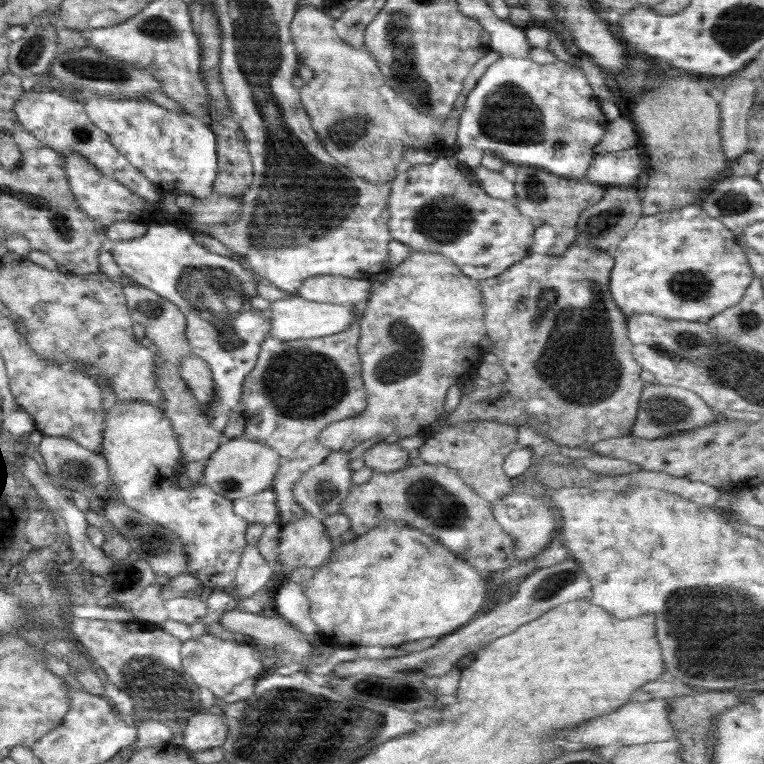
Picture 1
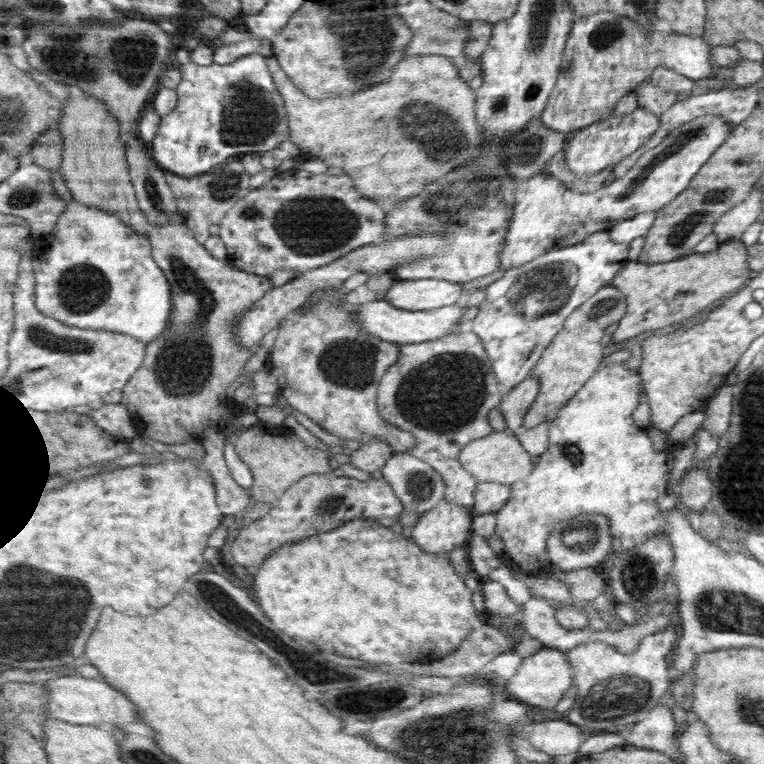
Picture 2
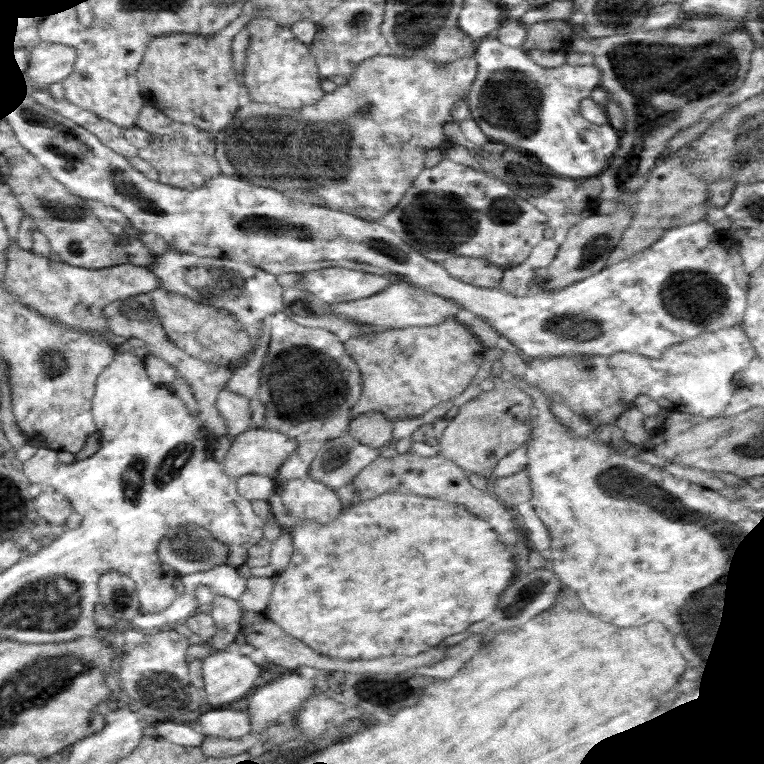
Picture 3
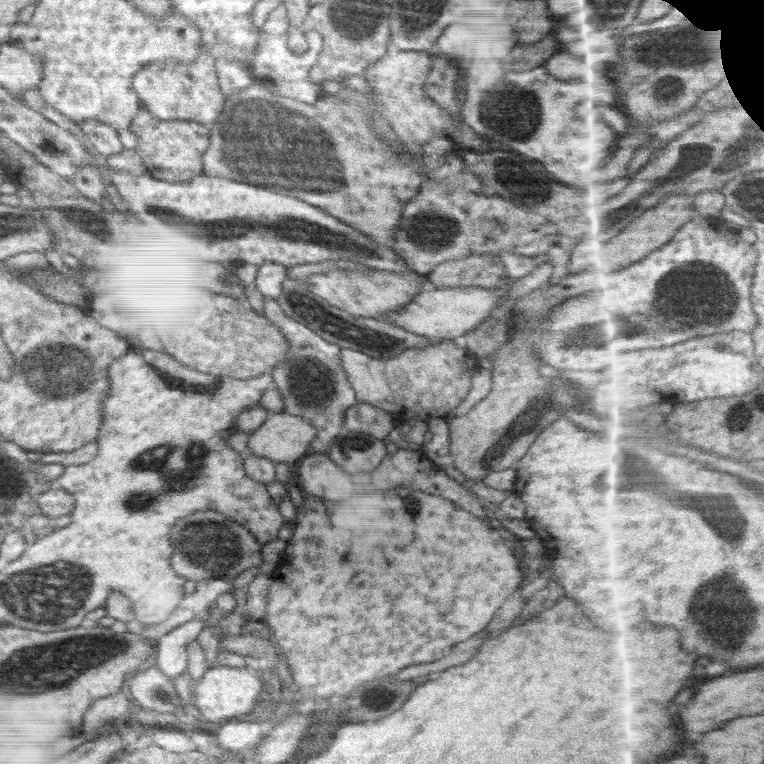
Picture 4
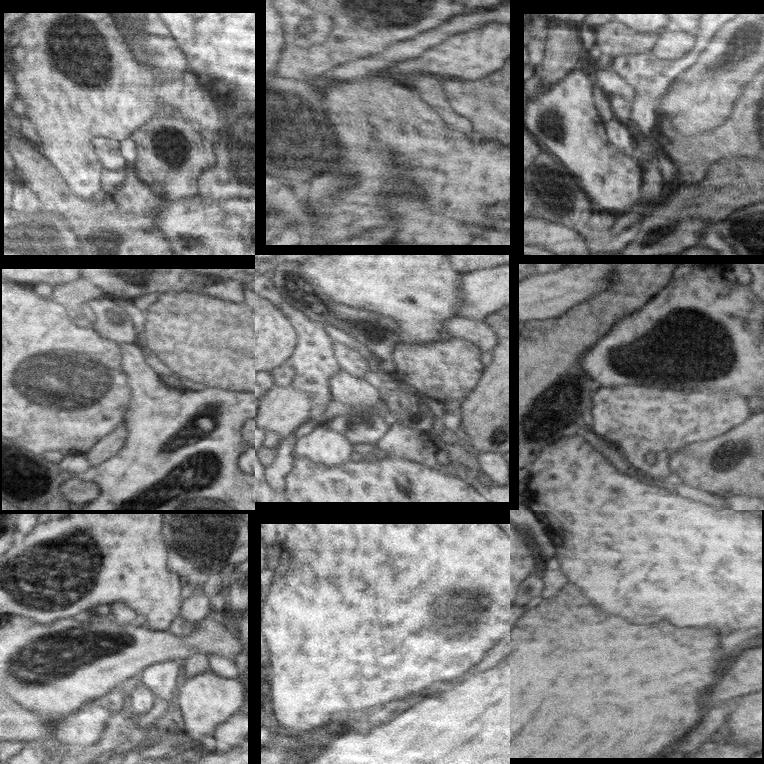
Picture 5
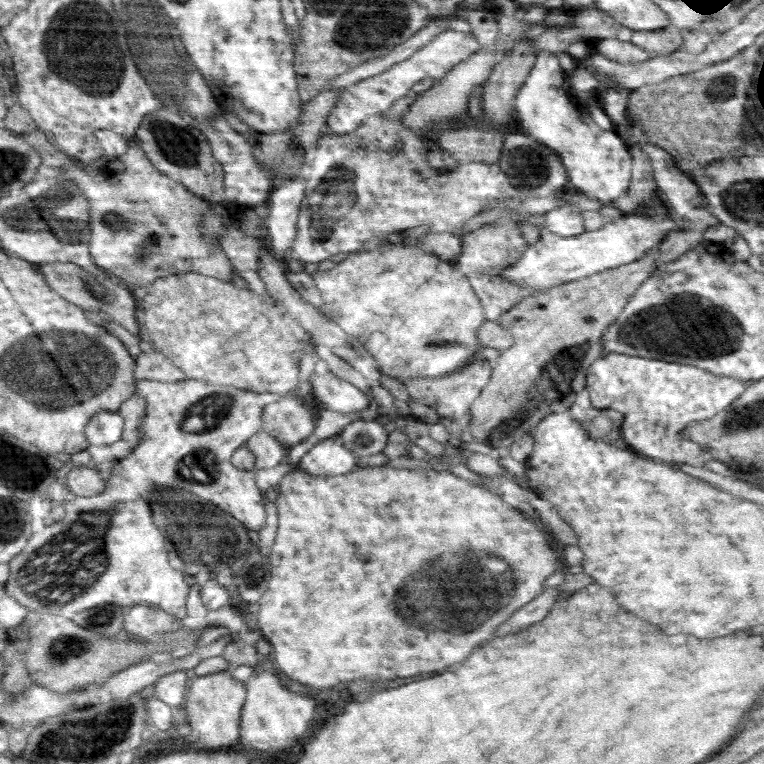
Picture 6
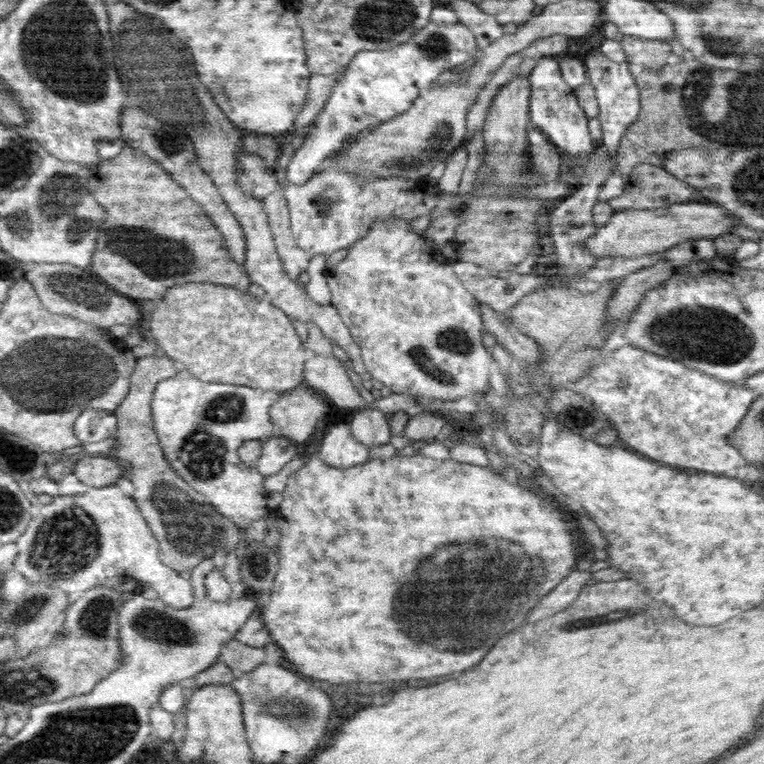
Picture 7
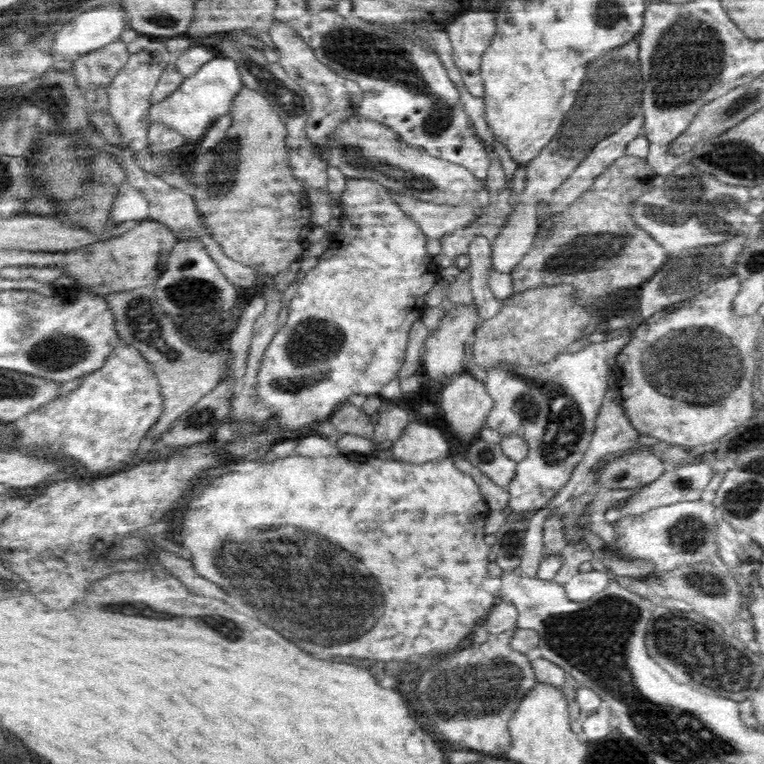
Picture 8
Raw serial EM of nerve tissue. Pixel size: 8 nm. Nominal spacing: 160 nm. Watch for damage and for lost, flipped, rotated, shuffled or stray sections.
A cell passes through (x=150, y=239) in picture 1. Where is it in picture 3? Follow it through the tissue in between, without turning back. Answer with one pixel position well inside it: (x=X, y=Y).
(x=253, y=296)

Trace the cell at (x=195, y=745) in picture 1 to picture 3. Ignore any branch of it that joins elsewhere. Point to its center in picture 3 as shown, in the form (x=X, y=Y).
(x=234, y=724)

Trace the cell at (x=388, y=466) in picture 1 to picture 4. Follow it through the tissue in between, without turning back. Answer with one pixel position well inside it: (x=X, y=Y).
(x=371, y=419)

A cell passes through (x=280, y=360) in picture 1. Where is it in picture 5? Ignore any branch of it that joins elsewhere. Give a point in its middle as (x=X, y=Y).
(x=314, y=364)

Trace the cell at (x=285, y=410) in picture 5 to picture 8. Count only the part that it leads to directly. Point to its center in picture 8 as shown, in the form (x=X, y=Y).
(x=465, y=403)

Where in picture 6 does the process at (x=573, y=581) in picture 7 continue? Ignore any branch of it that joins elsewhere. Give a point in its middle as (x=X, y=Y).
(x=534, y=612)

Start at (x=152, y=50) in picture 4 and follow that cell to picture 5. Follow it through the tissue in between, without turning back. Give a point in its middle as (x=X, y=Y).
(x=73, y=69)

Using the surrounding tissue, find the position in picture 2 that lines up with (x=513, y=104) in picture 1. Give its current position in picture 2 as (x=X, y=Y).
(x=243, y=108)

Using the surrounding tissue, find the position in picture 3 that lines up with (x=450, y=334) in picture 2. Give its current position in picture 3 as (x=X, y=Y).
(x=303, y=325)

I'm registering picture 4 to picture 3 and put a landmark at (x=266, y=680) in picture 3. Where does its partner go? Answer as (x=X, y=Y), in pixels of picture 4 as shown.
(x=265, y=693)

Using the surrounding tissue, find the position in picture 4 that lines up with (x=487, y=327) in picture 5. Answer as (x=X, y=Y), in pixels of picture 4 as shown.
(x=482, y=341)

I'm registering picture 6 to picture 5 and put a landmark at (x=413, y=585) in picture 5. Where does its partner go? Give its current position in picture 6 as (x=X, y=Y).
(x=408, y=570)

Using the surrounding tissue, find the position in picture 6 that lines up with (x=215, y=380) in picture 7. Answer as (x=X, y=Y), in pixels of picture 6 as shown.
(x=212, y=376)

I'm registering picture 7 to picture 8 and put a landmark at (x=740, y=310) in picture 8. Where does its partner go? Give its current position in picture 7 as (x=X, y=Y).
(x=15, y=321)

